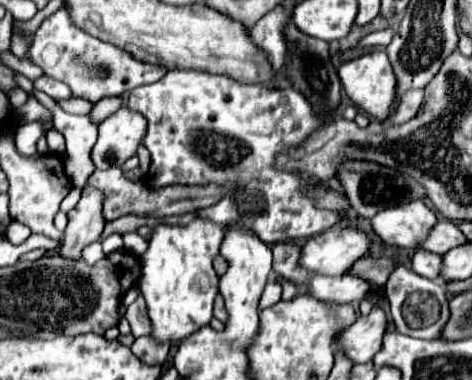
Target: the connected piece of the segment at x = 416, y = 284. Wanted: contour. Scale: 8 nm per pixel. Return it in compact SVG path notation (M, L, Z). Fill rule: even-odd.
M396 264L388 282L386 282L386 296L390 300L390 308L392 308L392 320L394 320L394 326L400 334L408 334L412 338L438 338L442 326L446 324L448 320L448 299L445 291L438 281L429 280L427 278L418 276L416 272L404 268L404 264ZM412 292L430 292L438 298L440 306L442 306L442 314L440 314L440 320L430 326L430 328L422 328L422 330L412 330L404 316L402 316L402 304L404 300L412 294Z

